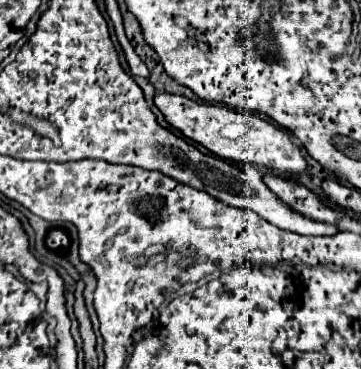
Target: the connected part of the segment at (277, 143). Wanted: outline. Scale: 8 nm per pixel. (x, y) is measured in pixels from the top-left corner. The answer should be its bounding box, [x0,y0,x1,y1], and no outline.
[154,93,306,175]

